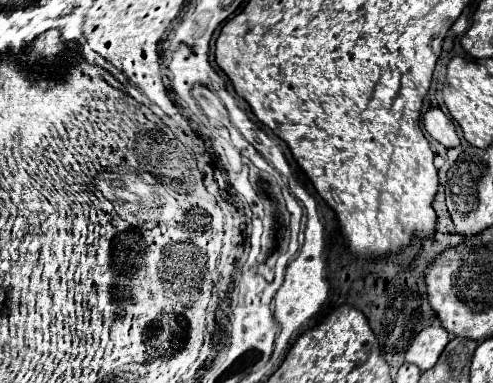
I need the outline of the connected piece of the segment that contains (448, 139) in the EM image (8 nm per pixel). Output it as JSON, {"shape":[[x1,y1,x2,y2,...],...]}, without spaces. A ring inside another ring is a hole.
{"shape":[[428,109,424,115,424,129,444,147,458,147,460,137,456,133,456,125,448,119,440,109]]}

